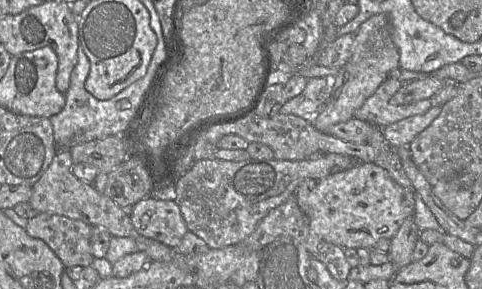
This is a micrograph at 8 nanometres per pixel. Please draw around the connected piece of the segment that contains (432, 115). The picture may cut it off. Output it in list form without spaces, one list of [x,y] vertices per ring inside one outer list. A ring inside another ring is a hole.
[[[432,106],[424,114],[411,116],[382,128],[384,138],[393,147],[408,147],[440,114],[441,107]]]

